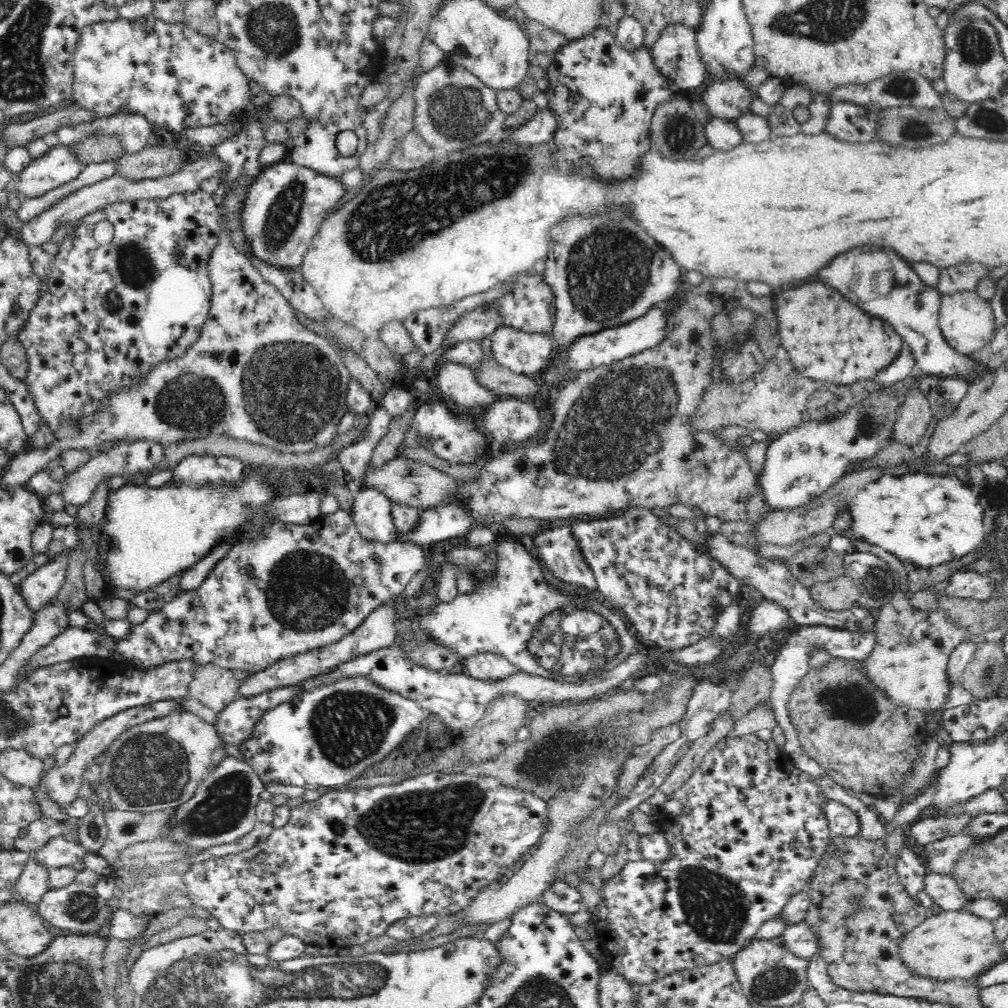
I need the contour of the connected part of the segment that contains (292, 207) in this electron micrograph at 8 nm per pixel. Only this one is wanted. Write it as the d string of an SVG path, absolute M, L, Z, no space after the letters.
M288 159L267 165L260 170L252 184L248 186L248 192L246 192L241 208L239 218L241 234L245 236L245 240L249 244L249 254L267 266L286 268L286 270L298 269L303 264L304 256L314 242L314 236L327 214L336 206L336 202L348 198L350 194L343 187L340 177L329 178Z

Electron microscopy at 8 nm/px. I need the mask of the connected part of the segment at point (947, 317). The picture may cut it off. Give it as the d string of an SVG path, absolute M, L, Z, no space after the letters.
M956 291L941 295L939 306L939 327L946 342L962 356L977 355L991 347L995 325L994 311L989 299L984 299L976 291Z

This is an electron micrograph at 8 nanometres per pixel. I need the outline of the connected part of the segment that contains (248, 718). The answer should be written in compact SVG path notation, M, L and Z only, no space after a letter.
M286 685L276 687L257 695L242 696L226 706L215 716L209 715L216 726L216 732L221 736L223 743L238 748L244 745L253 735L256 722L268 710L276 708L292 700L294 696L302 694L300 685Z

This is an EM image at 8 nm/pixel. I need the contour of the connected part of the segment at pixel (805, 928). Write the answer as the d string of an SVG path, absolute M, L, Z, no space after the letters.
M808 921L790 924L779 940L783 940L783 944L789 946L797 956L807 958L809 961L820 951L819 932Z

